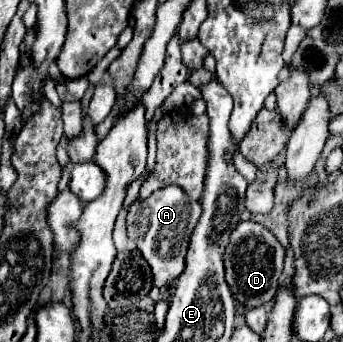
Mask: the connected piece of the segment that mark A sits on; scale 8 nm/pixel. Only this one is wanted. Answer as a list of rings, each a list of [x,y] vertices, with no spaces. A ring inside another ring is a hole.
[[[165,186],[153,192],[149,198],[131,204],[127,214],[127,230],[129,236],[137,242],[137,248],[141,250],[143,258],[149,262],[153,270],[153,284],[157,288],[165,288],[183,272],[185,254],[189,248],[189,234],[193,232],[193,226],[197,224],[199,216],[199,200],[191,200],[179,186]]]

